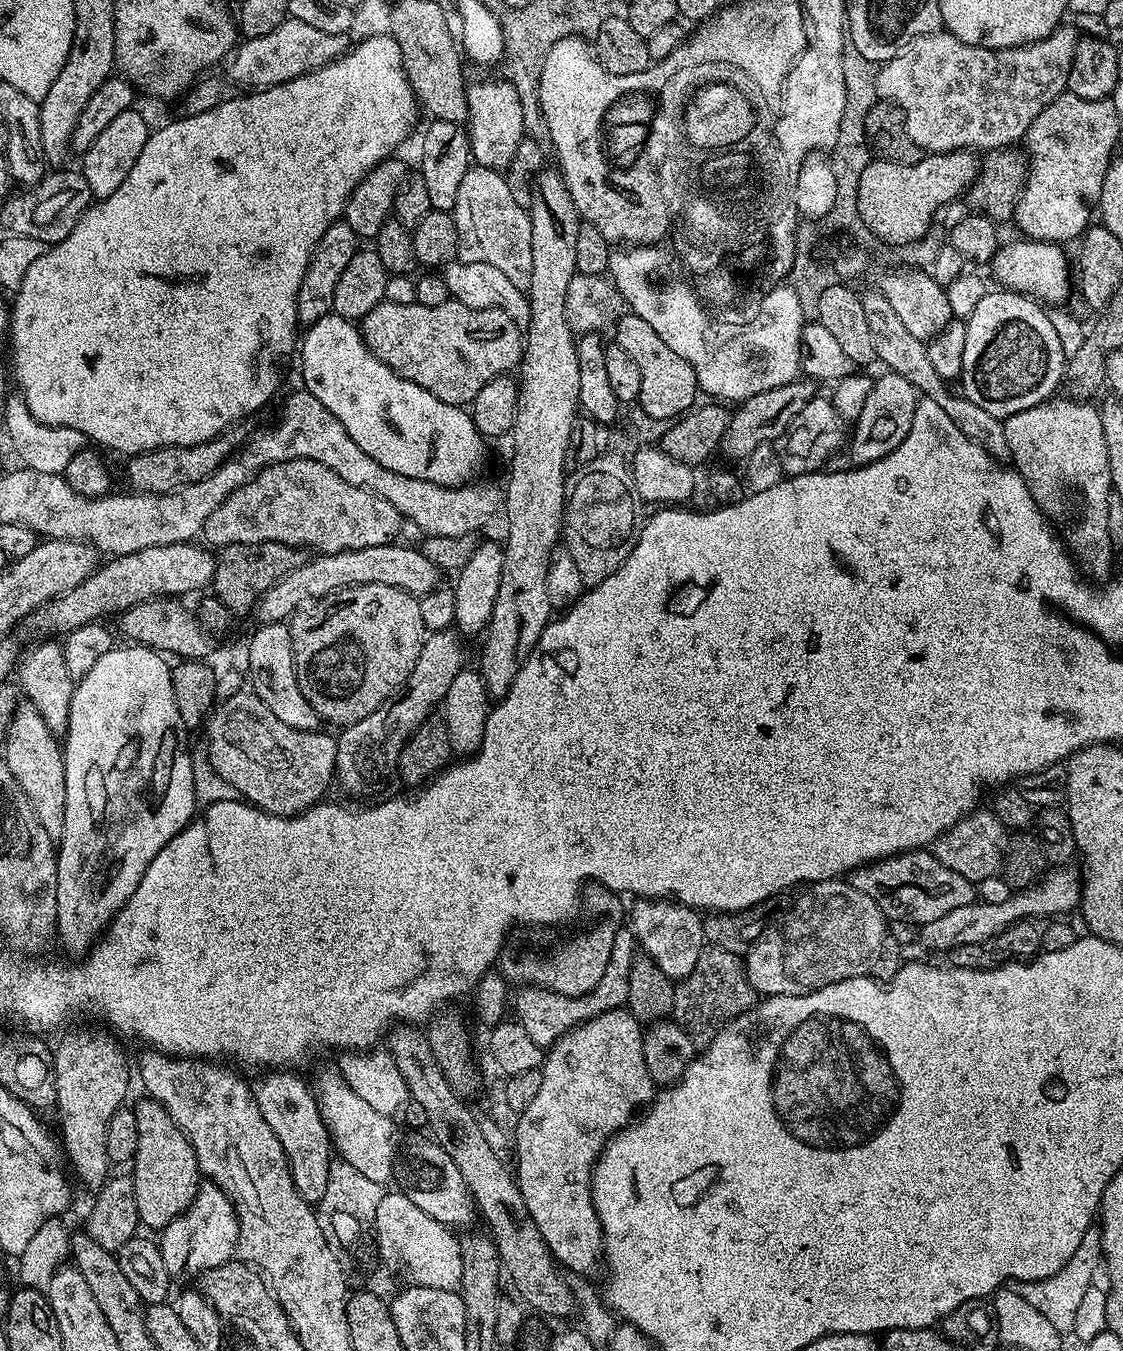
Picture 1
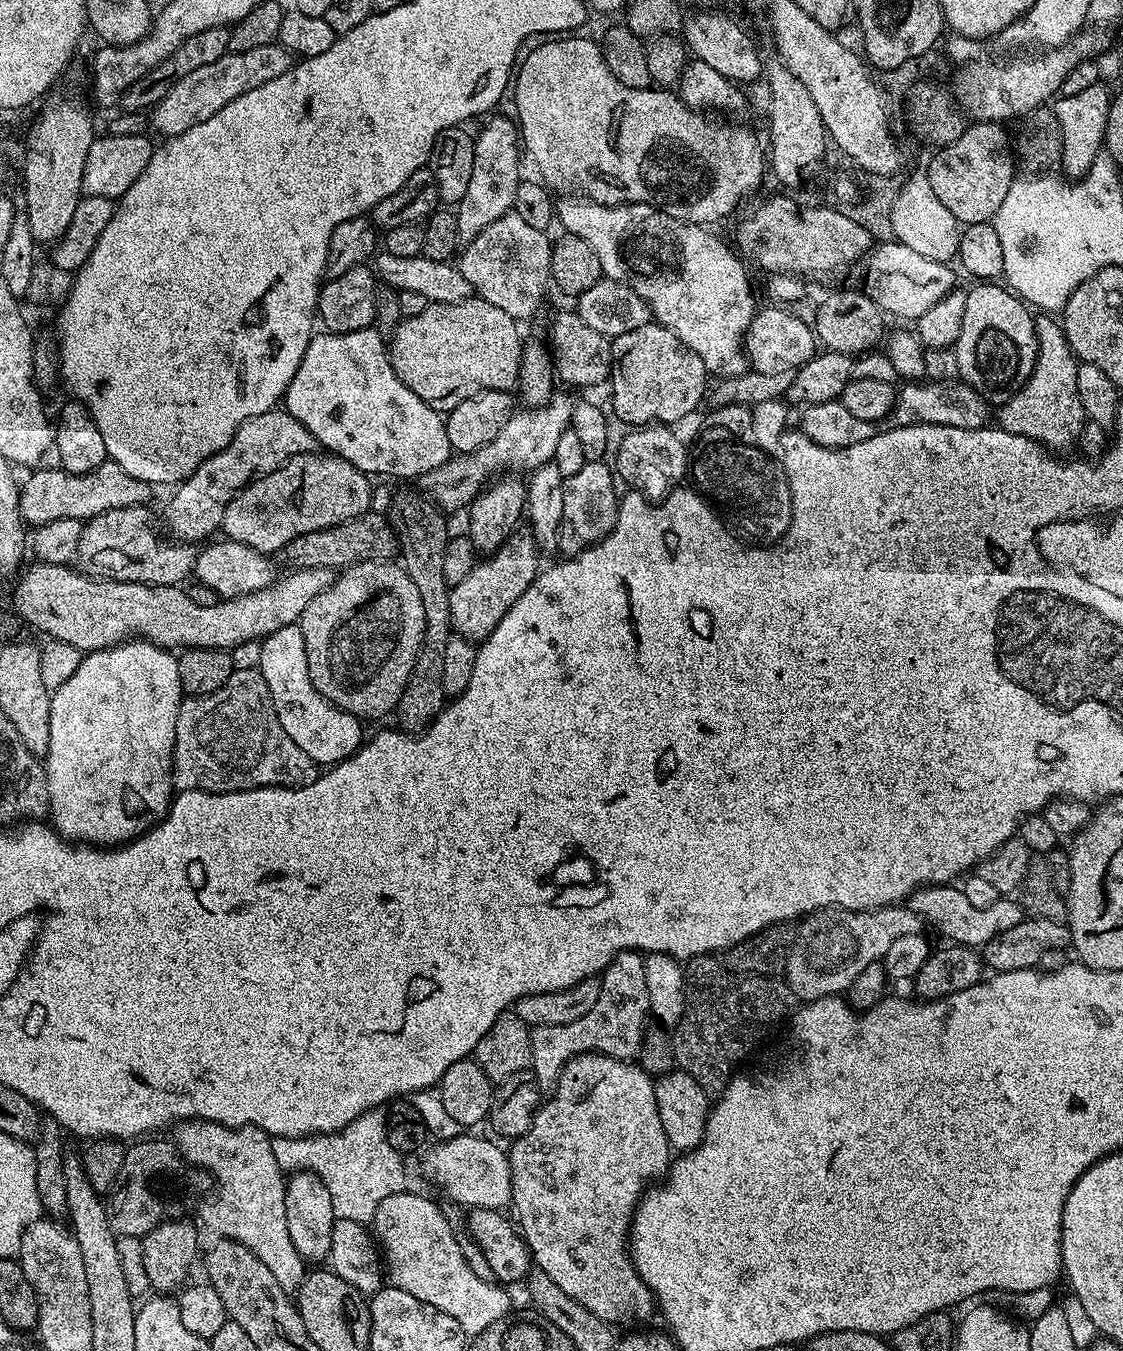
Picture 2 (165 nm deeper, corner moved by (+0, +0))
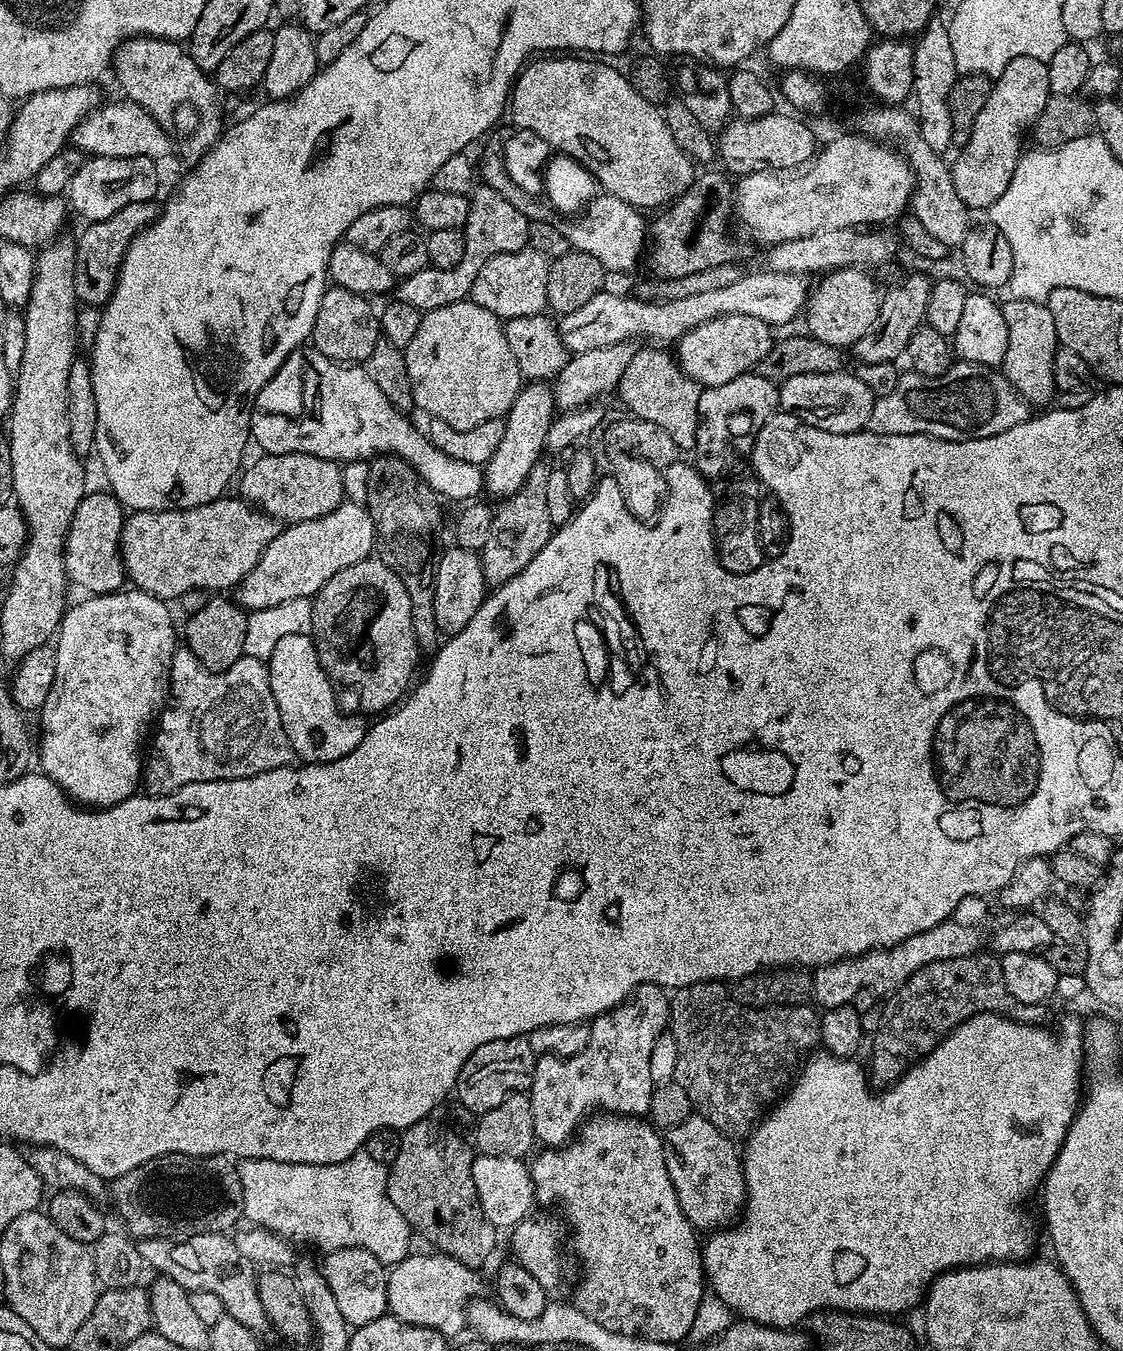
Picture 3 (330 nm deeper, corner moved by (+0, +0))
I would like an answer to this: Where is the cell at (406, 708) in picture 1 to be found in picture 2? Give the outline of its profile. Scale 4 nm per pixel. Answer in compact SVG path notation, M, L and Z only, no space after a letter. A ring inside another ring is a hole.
M517 530L498 551L477 562L462 582L451 585L448 597L452 632L471 642L487 640L494 626L502 622L506 610L510 610L510 606L514 606L514 602L518 602L518 598L522 598L524 591L536 580L542 568L536 555L538 549L531 531Z

